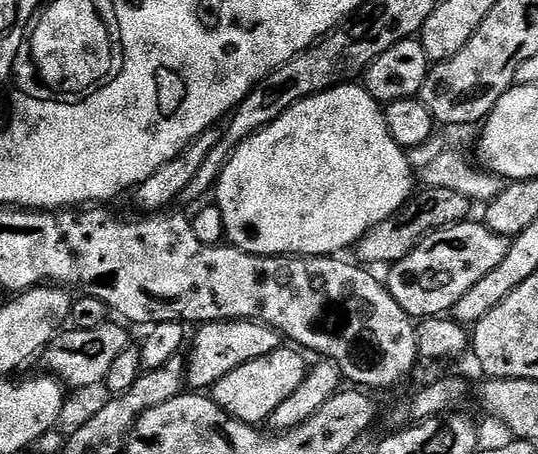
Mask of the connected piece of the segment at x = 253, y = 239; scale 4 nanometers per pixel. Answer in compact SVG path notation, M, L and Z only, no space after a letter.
M344 84L333 86L330 90L323 90L311 98L303 98L295 106L289 107L285 113L264 130L251 134L240 144L235 153L228 160L219 181L213 191L214 201L217 203L224 217L224 232L226 241L236 250L243 250L247 254L259 254L263 258L277 258L280 256L302 256L304 258L322 258L324 256L339 256L354 247L375 226L389 220L398 214L413 197L411 190L411 162L408 151L393 140L389 132L389 124L384 107L371 93L359 84Z

